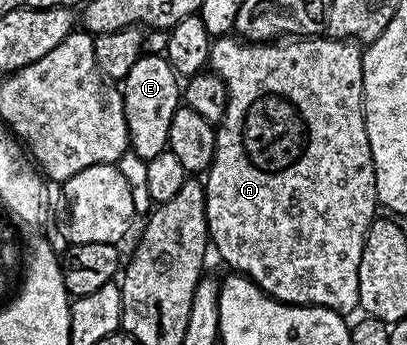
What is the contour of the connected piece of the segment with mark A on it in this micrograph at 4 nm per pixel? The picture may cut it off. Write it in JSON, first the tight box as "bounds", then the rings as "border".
{"bounds":[204,35,380,314],"border":[[[237,35],[219,36],[210,45],[209,71],[226,84],[228,102],[226,116],[217,125],[214,137],[214,160],[204,176],[206,189],[206,231],[209,243],[230,267],[231,273],[246,276],[261,292],[285,304],[309,304],[311,308],[330,308],[333,312],[349,314],[358,308],[360,298],[360,254],[371,224],[380,205],[376,194],[376,170],[372,150],[368,146],[366,111],[362,108],[363,49],[353,40],[336,40],[325,35],[286,38],[281,42],[247,42]]]}

